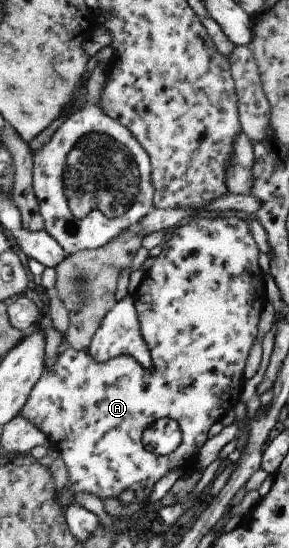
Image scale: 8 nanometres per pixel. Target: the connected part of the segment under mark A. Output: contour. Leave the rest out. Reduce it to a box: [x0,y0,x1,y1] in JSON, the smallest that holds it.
[24,214,272,502]

